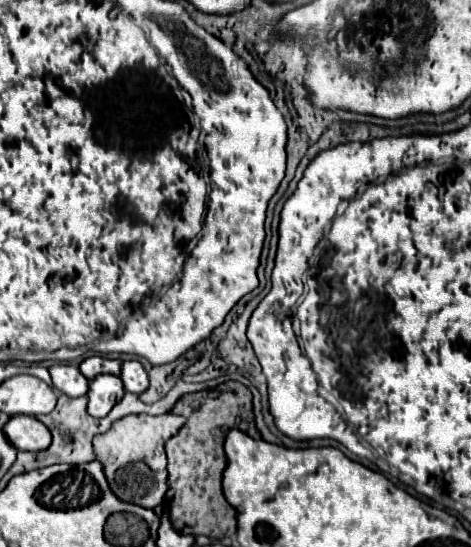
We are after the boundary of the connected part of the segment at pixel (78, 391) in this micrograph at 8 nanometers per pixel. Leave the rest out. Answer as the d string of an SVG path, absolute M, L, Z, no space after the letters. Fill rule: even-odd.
M54 365L50 367L52 381L56 389L68 397L82 397L88 393L88 379L80 373L78 367L72 365Z

